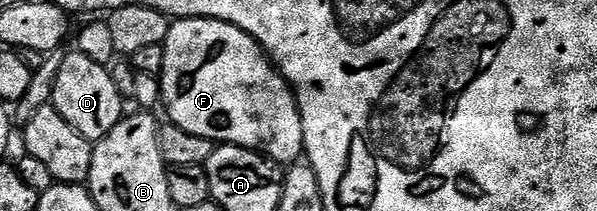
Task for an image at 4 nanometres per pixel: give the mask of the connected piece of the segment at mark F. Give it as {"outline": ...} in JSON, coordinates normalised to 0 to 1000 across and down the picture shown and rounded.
{"outline":[[[300,85],[285,118],[276,194],[276,261],[273,265],[273,322],[266,355],[270,384],[270,483],[273,517],[283,536],[281,573],[291,597],[307,607],[307,626],[320,626],[320,645],[340,645],[358,682],[382,682],[405,692],[410,711],[427,711],[432,730],[442,730],[466,777],[491,777],[509,735],[511,664],[508,569],[497,507],[497,450],[477,384],[477,365],[464,336],[462,313],[451,289],[451,261],[432,199],[414,152],[407,152],[399,123],[389,123],[384,104],[369,104],[358,85]]]}

